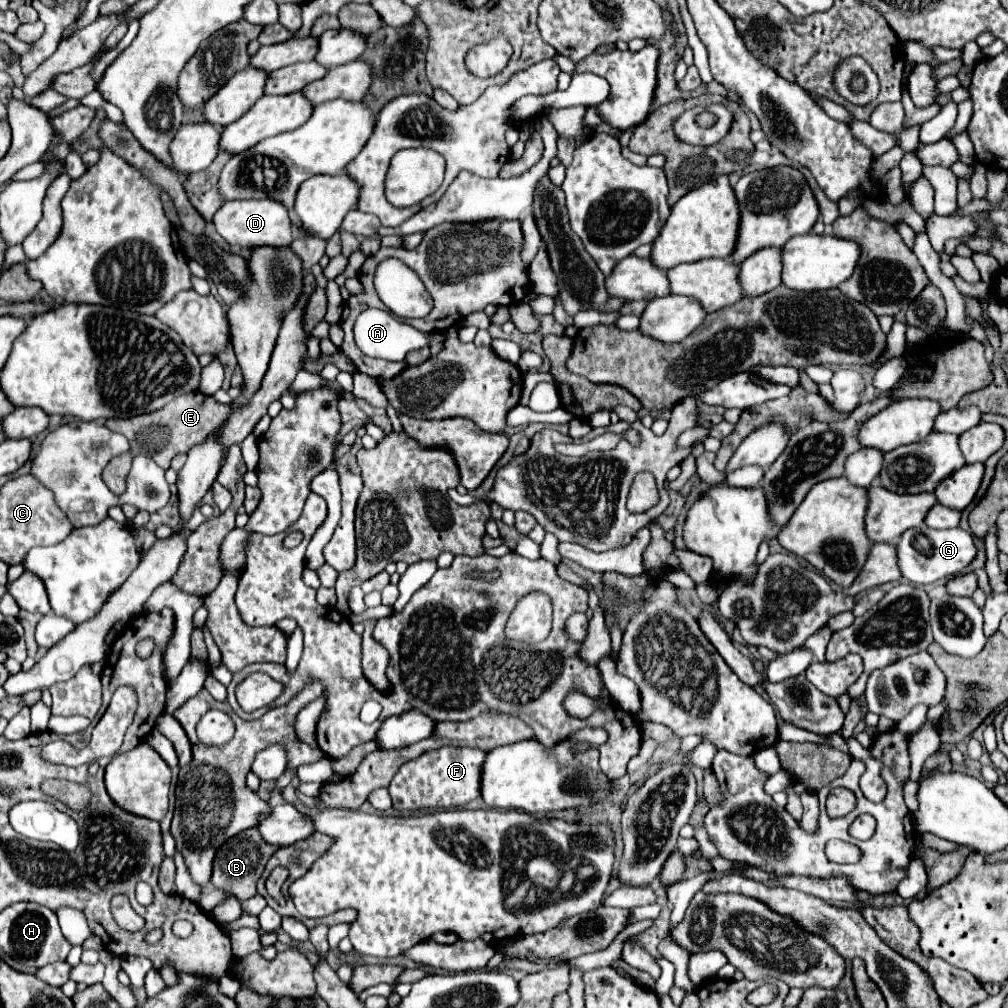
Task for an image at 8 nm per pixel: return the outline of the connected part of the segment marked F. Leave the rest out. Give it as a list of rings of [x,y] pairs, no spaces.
[[[442,746],[440,750],[424,752],[422,756],[406,762],[392,778],[388,792],[392,808],[398,812],[414,812],[428,808],[462,808],[480,796],[480,768],[484,752],[478,748]]]

